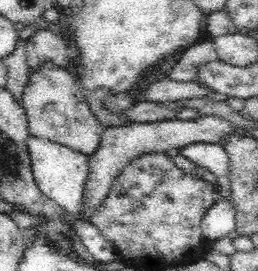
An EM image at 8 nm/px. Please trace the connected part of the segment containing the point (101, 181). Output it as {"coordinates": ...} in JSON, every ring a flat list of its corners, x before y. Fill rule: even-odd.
{"coordinates":[[200,115,196,120,178,120,176,118,153,123,130,123,127,126,108,127,102,132,100,146,94,154,89,155,88,162,90,173,85,181,85,194,83,197,83,210,78,215,78,220,88,221,102,206,108,190,120,172,130,164,132,159,144,153,164,153,171,148,183,148,196,142,204,144,219,144,230,135,238,135,234,131,234,124,221,117]]}

